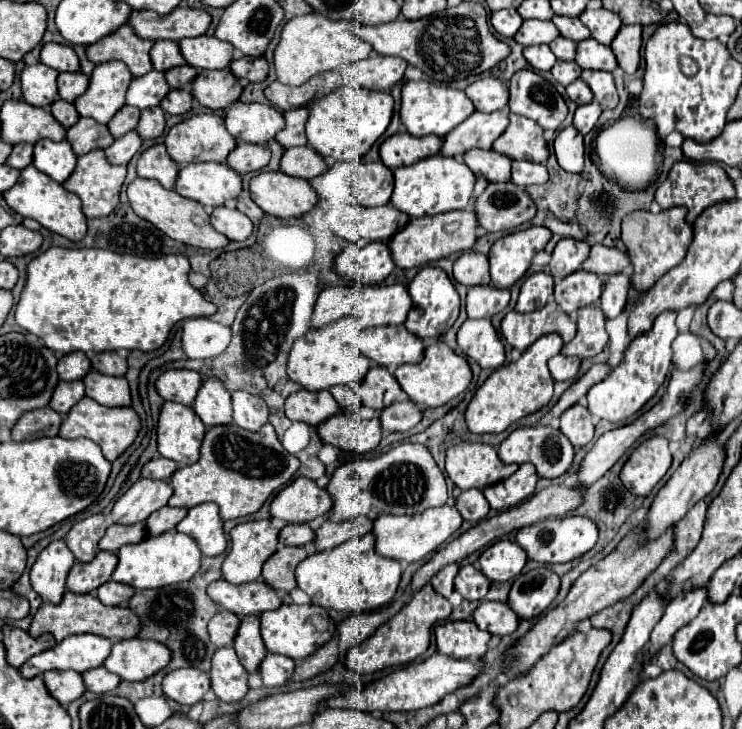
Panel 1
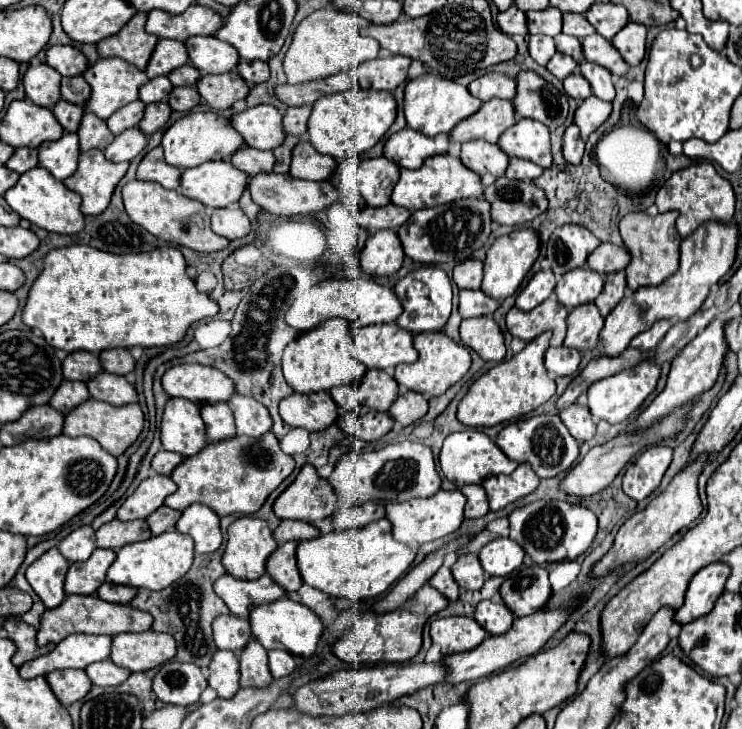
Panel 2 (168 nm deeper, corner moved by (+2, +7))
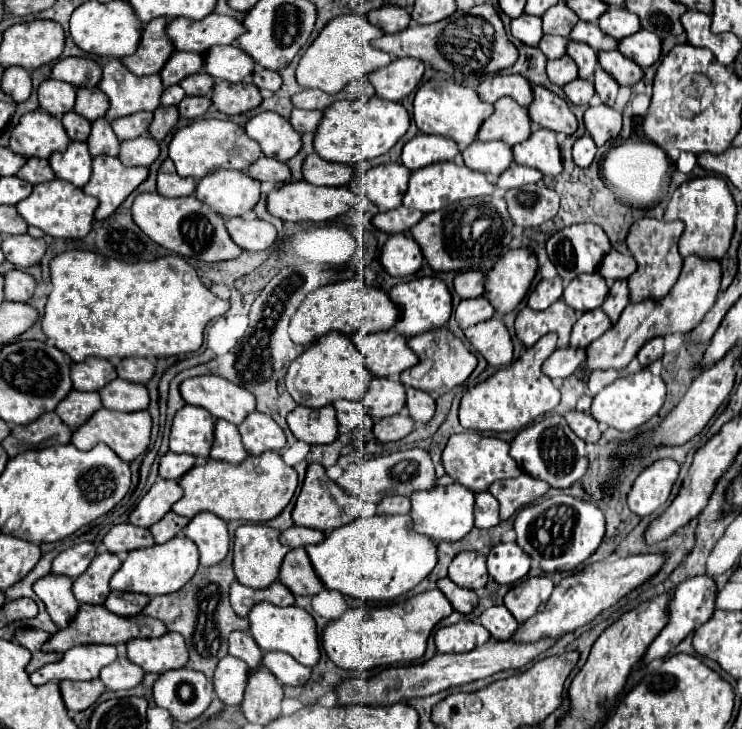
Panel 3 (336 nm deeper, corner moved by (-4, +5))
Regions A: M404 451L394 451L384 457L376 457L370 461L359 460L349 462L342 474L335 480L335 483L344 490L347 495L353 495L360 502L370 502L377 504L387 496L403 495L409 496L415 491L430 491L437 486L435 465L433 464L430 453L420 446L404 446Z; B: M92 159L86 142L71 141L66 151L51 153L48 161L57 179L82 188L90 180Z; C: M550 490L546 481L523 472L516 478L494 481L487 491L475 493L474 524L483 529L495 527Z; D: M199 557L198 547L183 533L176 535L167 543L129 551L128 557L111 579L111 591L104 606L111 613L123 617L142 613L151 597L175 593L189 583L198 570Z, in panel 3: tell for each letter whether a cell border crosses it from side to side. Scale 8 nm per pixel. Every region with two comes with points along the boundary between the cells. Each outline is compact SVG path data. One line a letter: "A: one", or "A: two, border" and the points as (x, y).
A: one
B: one
C: two, border (487, 489), (497, 501), (498, 516), (501, 521)
D: two, border (111, 590), (138, 592), (150, 597)

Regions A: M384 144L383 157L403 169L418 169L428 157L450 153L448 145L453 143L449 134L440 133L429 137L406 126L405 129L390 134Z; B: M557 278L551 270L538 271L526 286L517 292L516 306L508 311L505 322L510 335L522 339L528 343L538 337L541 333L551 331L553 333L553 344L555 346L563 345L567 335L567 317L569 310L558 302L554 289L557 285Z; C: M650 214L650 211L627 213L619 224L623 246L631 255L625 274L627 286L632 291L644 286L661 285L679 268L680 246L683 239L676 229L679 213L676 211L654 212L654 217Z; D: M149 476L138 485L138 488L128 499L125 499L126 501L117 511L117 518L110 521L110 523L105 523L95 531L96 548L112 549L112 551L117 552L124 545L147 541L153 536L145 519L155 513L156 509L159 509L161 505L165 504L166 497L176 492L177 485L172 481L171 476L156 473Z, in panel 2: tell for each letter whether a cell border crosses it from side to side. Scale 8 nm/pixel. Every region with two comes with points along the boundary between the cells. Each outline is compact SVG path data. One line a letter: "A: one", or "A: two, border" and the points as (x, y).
A: one
B: two, border (553, 292), (529, 310), (515, 307)
C: one
D: two, border (117, 519), (124, 521), (132, 519), (144, 520)

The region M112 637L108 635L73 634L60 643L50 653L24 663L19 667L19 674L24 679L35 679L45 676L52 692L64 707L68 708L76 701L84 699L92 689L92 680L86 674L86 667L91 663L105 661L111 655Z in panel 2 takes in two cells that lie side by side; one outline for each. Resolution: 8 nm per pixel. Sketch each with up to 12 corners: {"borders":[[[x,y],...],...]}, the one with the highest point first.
{"borders":[[[73,634],[24,663],[35,679],[56,670],[86,670],[111,655],[112,637]],[[56,670],[45,678],[66,708],[93,686],[86,670]]]}

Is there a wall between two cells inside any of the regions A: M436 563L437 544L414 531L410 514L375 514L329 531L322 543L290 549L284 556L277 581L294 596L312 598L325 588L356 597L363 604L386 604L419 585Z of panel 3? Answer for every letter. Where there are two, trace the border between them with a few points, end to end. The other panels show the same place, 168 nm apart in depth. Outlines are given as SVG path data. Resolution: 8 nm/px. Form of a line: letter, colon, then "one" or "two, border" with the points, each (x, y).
A: two, border (305, 548), (304, 550), (311, 566), (324, 587)

